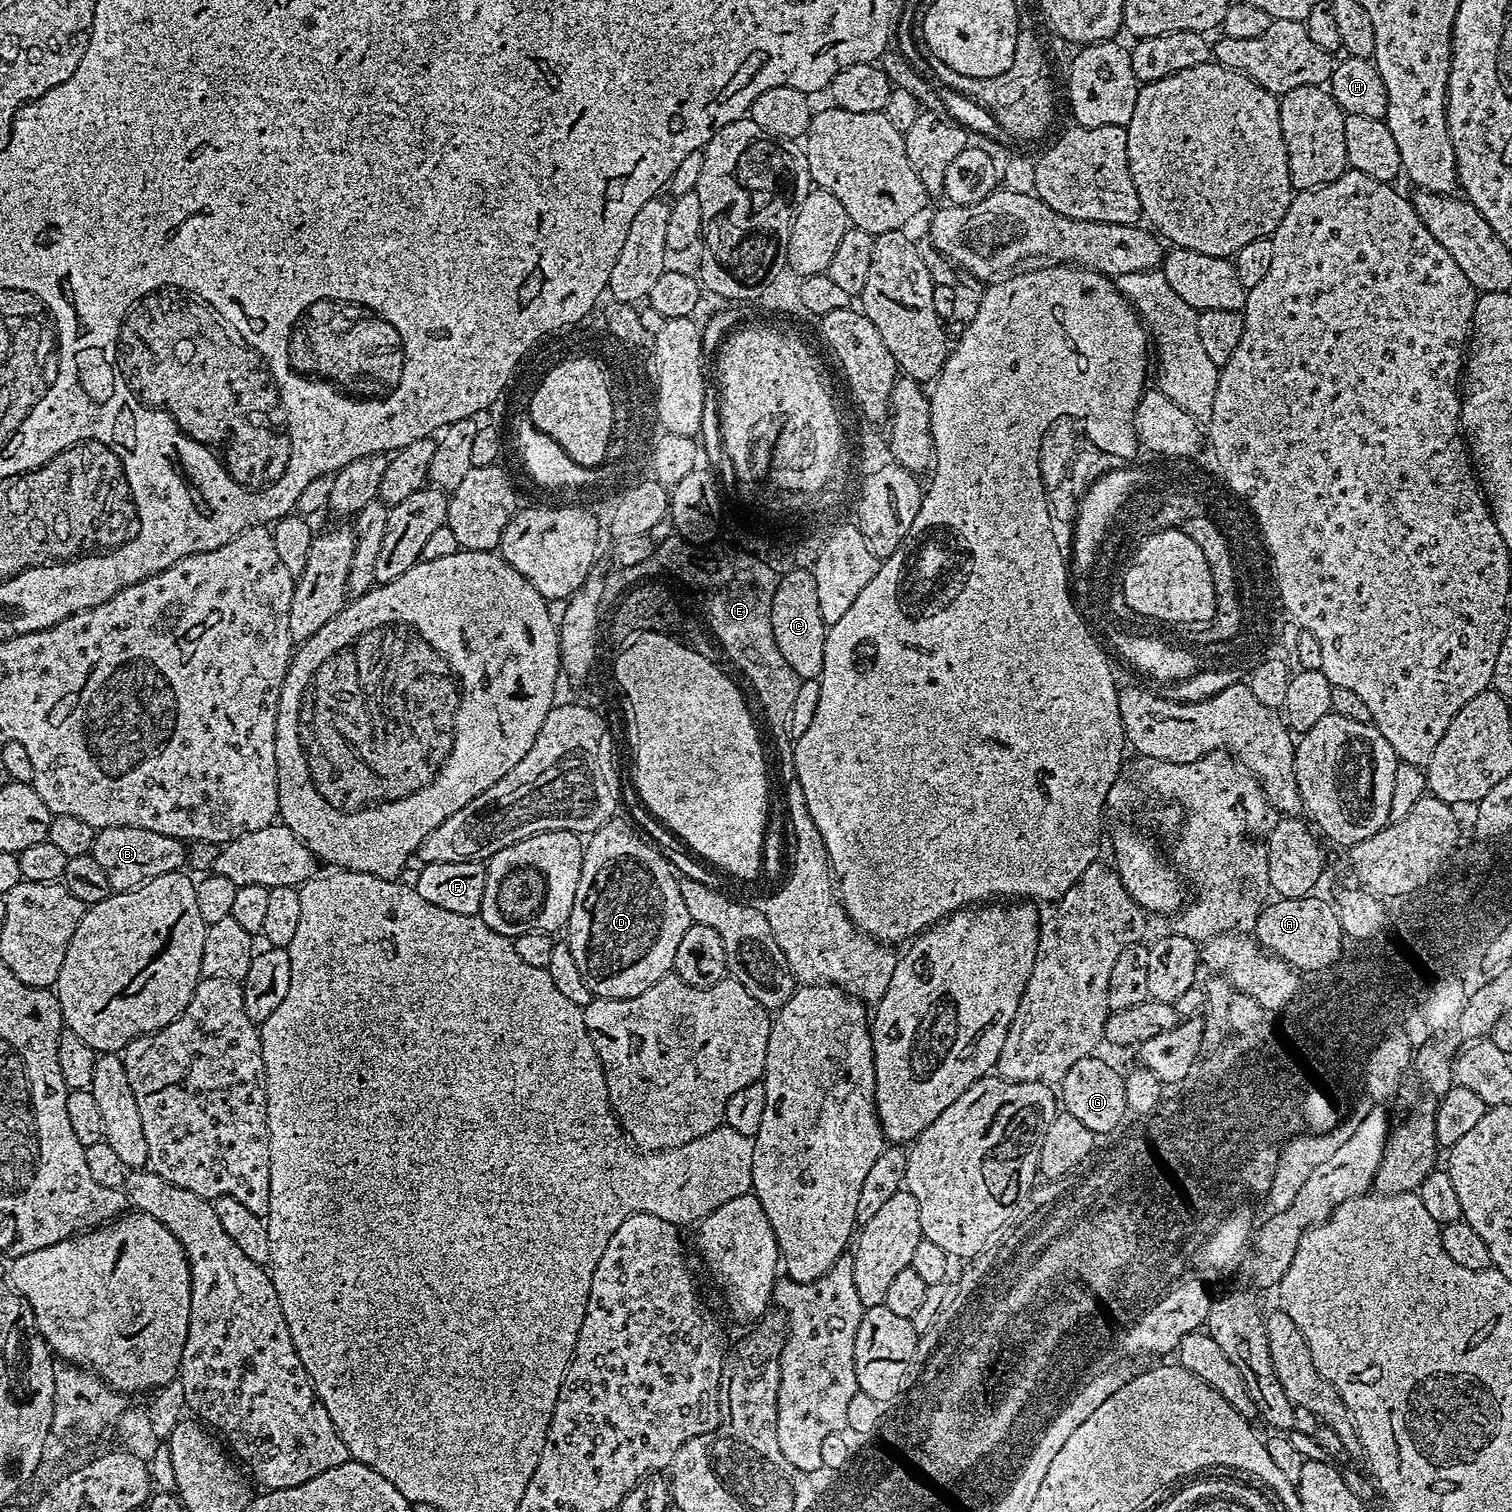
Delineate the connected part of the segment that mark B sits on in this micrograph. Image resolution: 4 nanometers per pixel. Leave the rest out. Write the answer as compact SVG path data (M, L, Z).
M110 826L97 831L90 855L102 866L106 878L110 878L113 892L133 892L146 882L154 882L154 878L162 878L162 874L181 871L188 848L185 841L170 834L154 834L154 830L138 826Z

